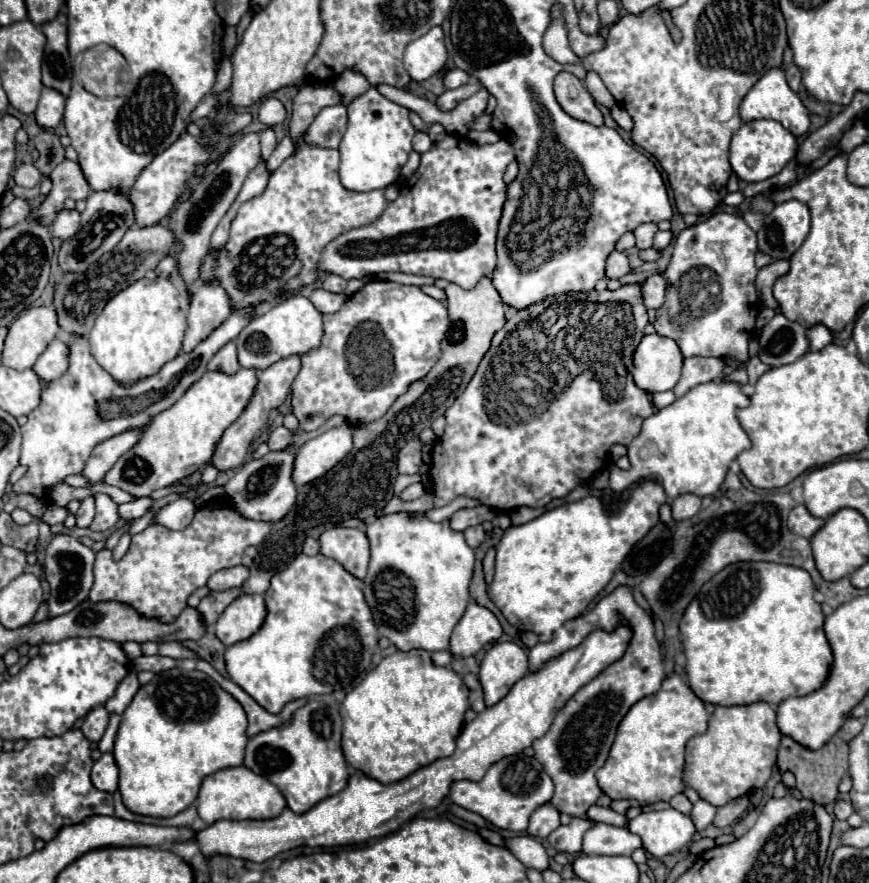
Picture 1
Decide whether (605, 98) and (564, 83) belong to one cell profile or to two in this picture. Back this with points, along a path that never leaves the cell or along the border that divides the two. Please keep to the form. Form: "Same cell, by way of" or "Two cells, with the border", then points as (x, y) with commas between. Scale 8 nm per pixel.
Two cells, with the border (584, 81), (584, 85), (587, 87), (587, 90), (591, 93), (591, 96), (596, 100), (596, 102)

